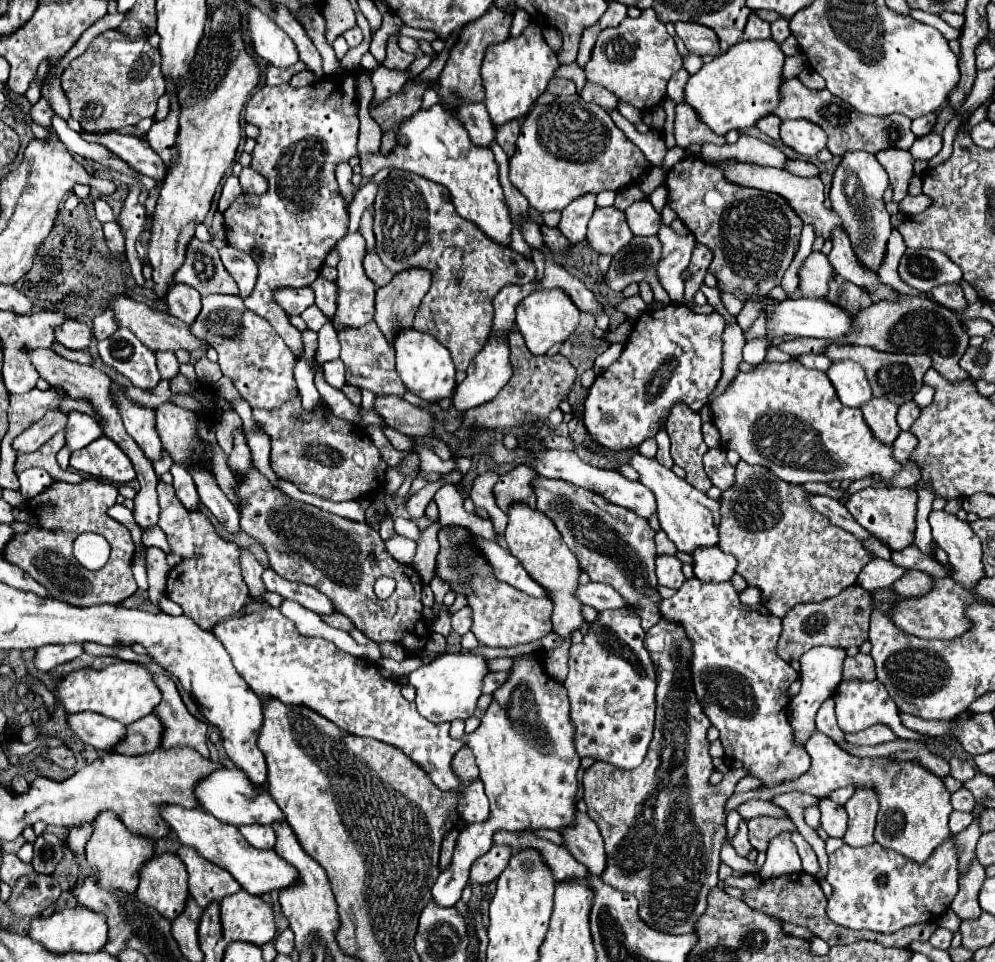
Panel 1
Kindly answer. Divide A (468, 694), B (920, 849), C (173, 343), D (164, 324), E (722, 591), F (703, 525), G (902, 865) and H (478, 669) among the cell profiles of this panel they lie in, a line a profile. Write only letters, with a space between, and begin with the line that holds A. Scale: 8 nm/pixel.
A H
B
C D
E
F
G

